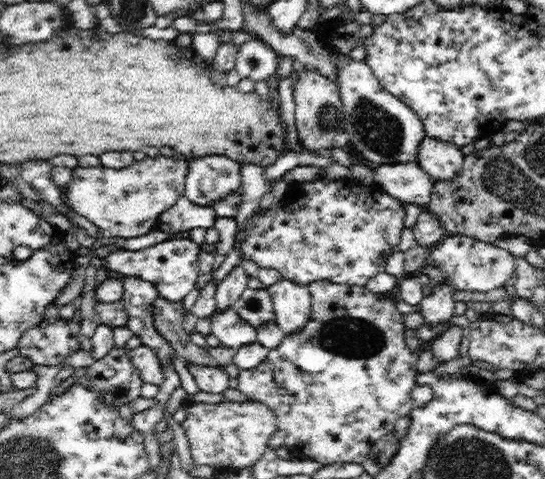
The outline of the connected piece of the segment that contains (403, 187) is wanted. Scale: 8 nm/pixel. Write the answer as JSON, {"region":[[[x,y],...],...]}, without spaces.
{"region":[[[415,162],[381,164],[375,168],[376,186],[393,198],[411,205],[427,206],[435,183]]]}

